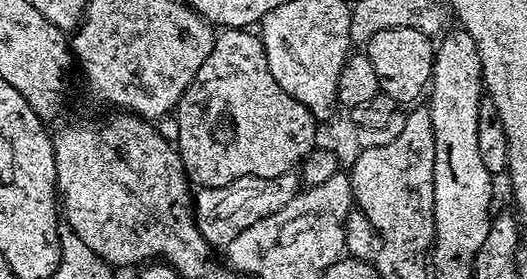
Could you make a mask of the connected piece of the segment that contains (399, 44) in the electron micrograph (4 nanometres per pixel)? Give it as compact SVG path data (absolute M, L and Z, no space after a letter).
M393 27L377 31L377 35L373 35L373 39L367 42L365 52L369 63L373 63L377 71L379 92L389 95L389 99L393 99L399 107L415 103L410 101L415 101L422 93L424 96L428 92L431 72L435 66L436 48L436 42L432 38L413 27Z

